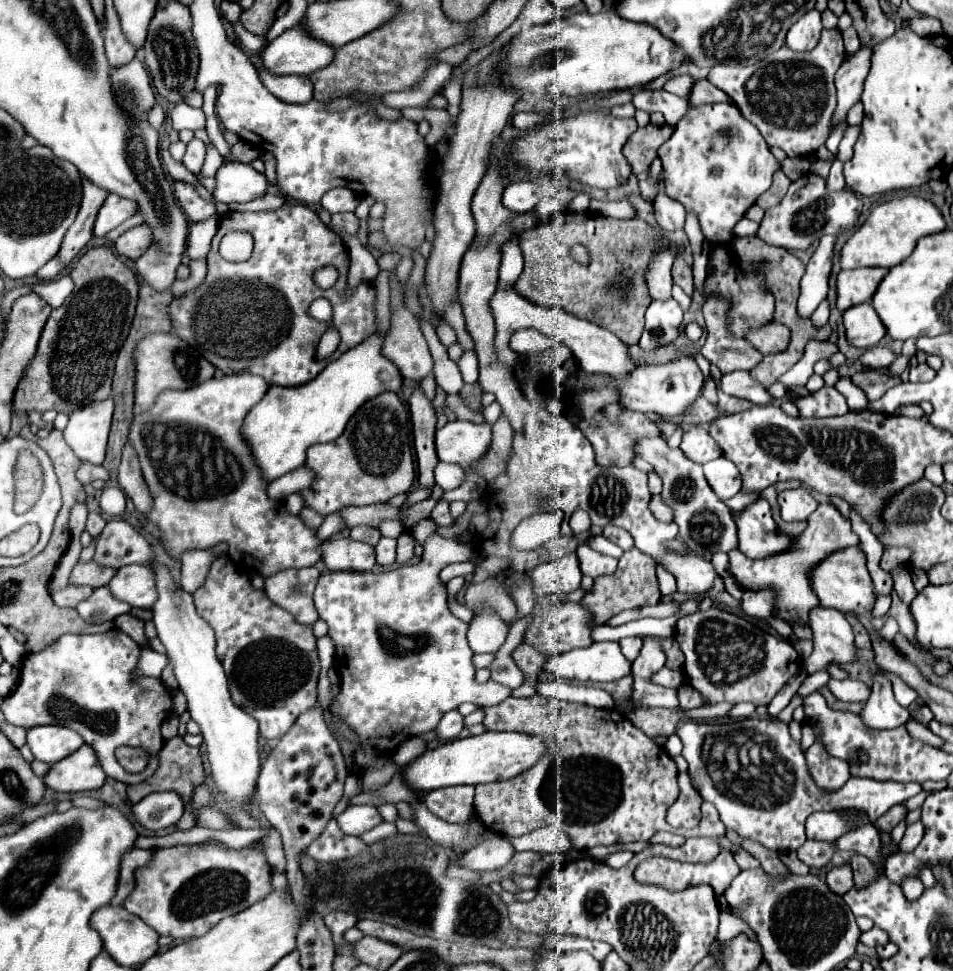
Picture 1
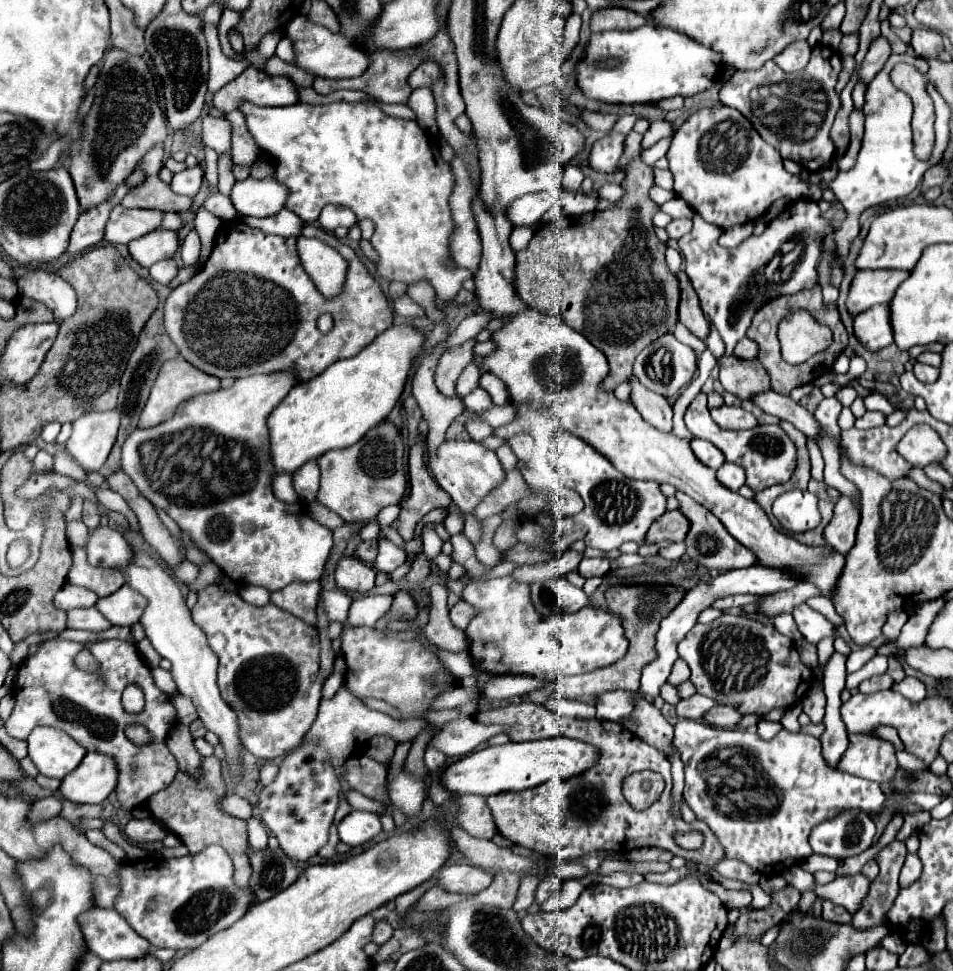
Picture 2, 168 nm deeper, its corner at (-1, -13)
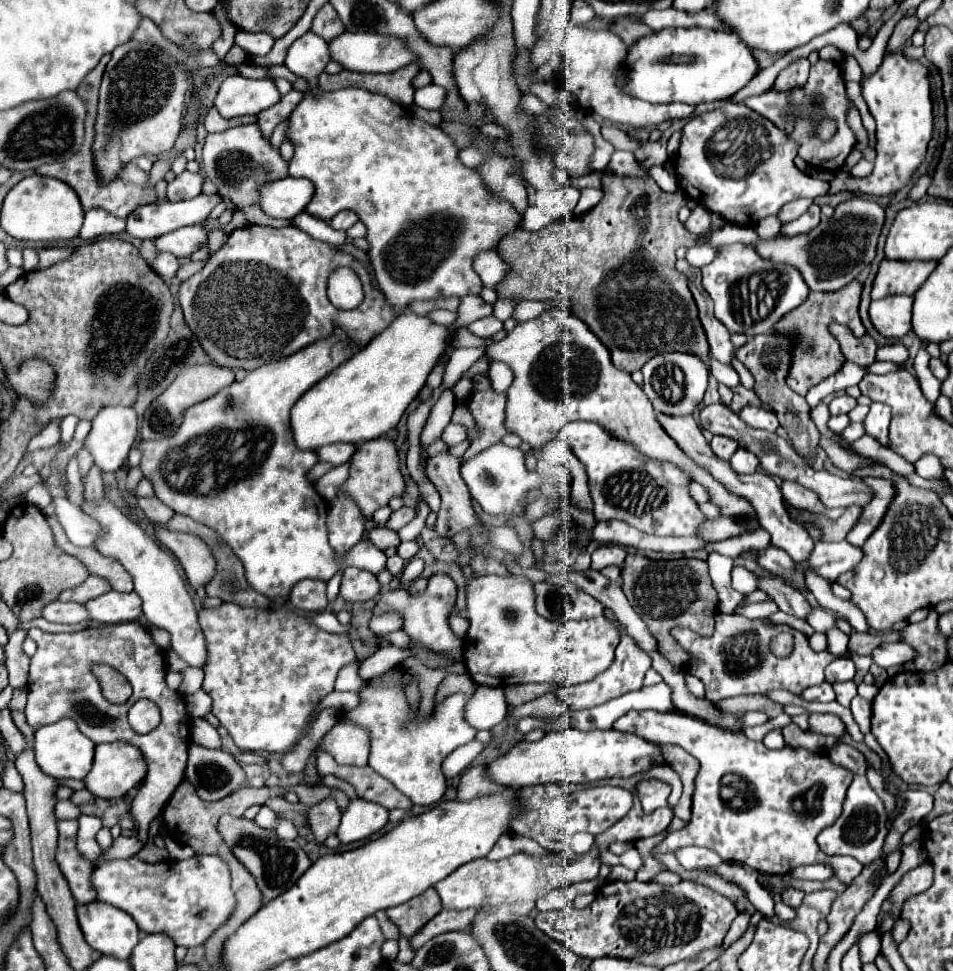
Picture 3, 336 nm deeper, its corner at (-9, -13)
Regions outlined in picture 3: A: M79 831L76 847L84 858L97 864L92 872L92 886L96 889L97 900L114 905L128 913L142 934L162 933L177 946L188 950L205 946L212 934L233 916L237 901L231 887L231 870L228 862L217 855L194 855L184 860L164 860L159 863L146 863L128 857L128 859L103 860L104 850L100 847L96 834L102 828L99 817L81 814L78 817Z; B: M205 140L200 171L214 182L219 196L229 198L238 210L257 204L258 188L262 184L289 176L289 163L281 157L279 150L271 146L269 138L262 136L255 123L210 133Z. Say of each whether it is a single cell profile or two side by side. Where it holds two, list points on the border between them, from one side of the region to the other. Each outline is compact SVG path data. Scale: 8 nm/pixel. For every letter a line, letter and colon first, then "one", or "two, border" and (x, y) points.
A: one
B: one

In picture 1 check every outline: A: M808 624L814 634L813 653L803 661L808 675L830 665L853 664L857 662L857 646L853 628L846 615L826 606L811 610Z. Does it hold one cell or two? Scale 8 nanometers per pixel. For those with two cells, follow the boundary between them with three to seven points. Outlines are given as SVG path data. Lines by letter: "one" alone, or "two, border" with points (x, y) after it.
A: one

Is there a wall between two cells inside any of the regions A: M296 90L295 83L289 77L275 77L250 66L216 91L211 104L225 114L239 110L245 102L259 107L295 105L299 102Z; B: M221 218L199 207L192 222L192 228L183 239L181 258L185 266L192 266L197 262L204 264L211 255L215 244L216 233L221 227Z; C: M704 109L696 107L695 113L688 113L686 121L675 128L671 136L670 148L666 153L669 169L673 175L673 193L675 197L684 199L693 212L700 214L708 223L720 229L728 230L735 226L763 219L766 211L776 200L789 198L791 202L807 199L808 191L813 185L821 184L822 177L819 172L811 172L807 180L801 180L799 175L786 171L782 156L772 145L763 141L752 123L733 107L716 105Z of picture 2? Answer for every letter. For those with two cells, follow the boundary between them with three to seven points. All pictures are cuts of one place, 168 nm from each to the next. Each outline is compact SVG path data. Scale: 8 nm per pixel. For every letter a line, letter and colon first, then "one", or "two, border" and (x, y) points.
A: one
B: two, border (192, 228), (200, 240), (199, 261)
C: one

